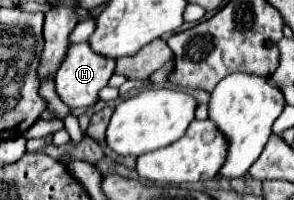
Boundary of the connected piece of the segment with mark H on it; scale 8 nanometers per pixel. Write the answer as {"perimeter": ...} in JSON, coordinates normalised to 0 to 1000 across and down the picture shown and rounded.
{"perimeter":[[[296,210],[248,220],[235,240],[207,340],[194,350],[194,380],[187,380],[187,440],[194,440],[201,490],[235,540],[303,540],[303,530],[316,530],[337,500],[330,460],[350,430],[364,430],[364,410],[384,370],[384,340],[391,340],[391,290],[364,290],[364,280],[344,280],[344,270],[316,260]]]}

